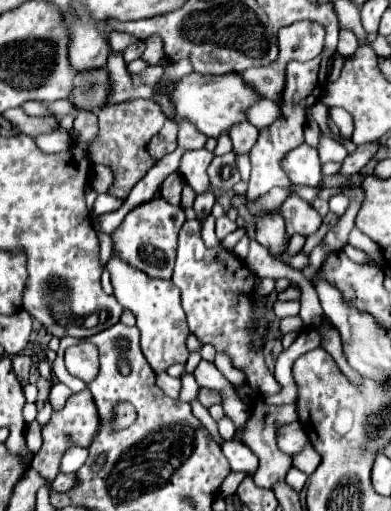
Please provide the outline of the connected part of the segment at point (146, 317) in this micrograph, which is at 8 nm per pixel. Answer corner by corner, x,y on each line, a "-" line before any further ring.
112,258
108,262
108,272
114,286
116,300
128,308
136,316
136,326
142,334
142,352
154,372
164,372
172,364
186,364
190,352
186,348
186,338
190,334
186,326
186,314
180,306
178,288
170,280
158,280
150,278
148,274
134,270
132,266
126,266
124,262
118,262
118,258

